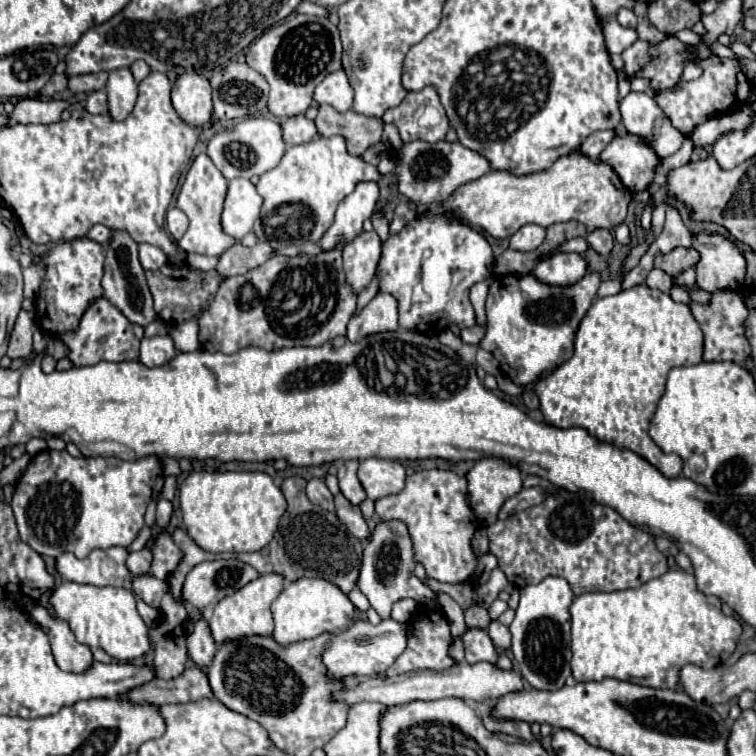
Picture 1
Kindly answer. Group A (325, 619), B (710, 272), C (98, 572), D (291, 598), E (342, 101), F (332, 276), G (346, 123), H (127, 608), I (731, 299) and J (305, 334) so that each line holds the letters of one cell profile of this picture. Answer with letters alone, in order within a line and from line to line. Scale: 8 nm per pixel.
A D
B
C
E
F J
G
H
I

